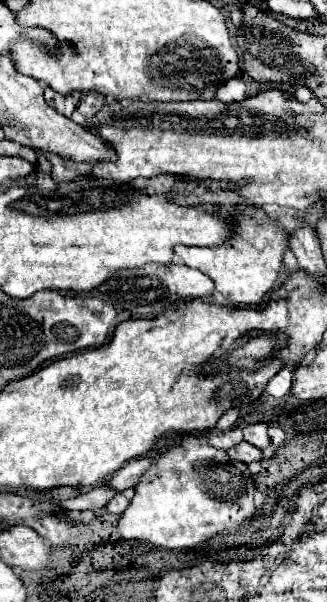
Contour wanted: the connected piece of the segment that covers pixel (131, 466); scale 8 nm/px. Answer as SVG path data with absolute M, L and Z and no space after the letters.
M145 456L141 460L131 460L129 464L125 464L119 472L115 472L115 476L107 482L107 486L123 492L125 488L133 488L135 484L139 484L139 478L153 466L155 458Z

